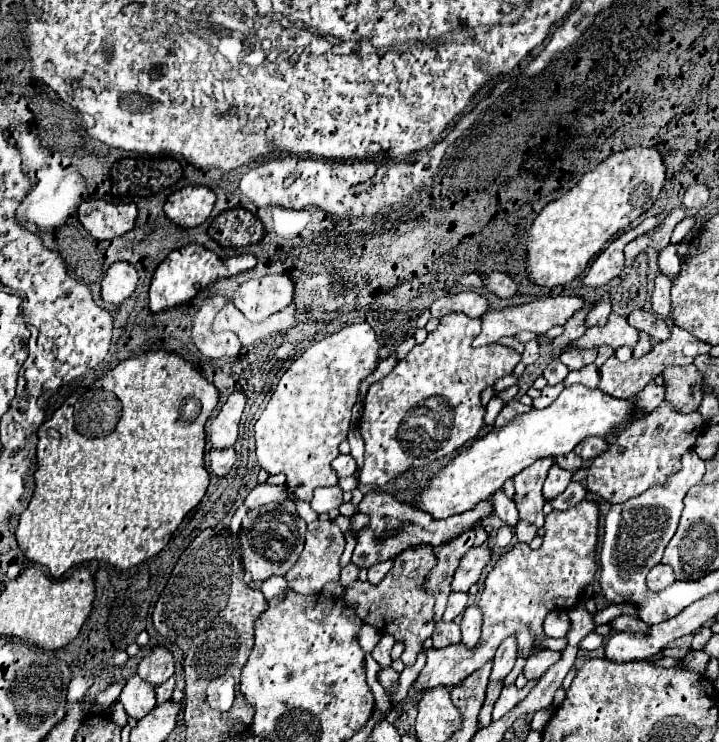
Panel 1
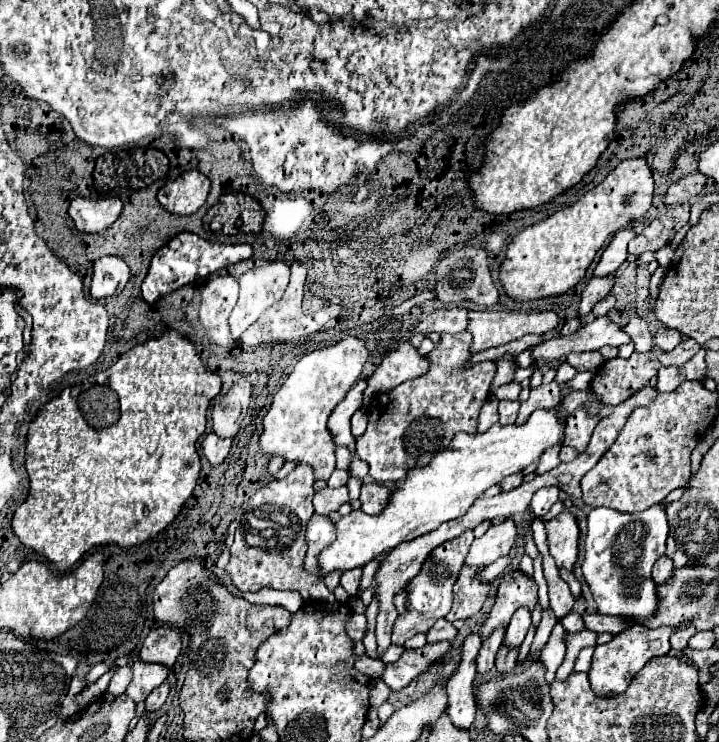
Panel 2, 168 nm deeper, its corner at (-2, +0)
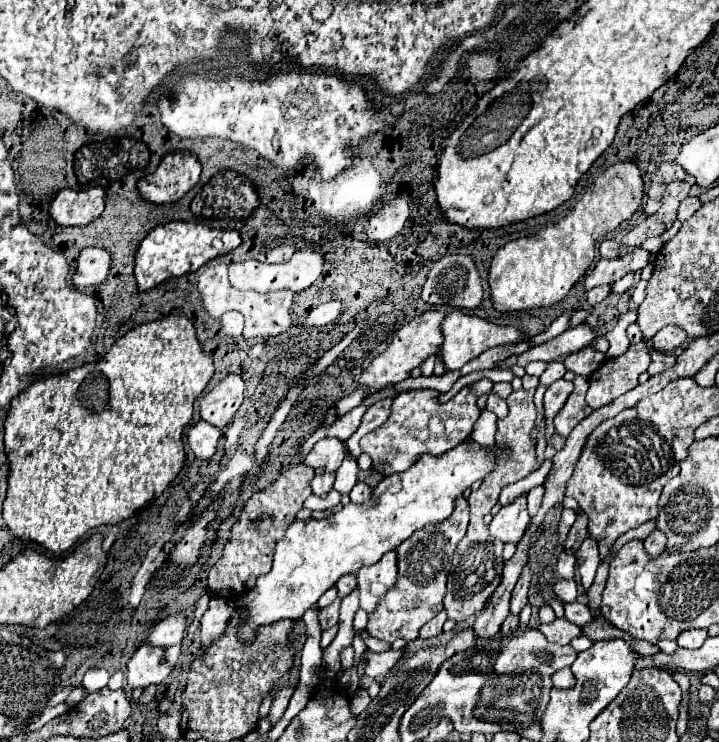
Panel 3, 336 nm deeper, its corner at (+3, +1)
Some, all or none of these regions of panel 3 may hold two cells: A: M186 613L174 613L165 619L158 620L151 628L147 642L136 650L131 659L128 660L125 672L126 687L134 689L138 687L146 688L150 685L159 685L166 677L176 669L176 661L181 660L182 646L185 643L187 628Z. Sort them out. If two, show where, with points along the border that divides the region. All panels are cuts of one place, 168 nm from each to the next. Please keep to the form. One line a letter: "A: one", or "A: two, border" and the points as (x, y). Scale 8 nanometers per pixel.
A: two, border (146, 642), (158, 646), (169, 646), (179, 643), (182, 645)

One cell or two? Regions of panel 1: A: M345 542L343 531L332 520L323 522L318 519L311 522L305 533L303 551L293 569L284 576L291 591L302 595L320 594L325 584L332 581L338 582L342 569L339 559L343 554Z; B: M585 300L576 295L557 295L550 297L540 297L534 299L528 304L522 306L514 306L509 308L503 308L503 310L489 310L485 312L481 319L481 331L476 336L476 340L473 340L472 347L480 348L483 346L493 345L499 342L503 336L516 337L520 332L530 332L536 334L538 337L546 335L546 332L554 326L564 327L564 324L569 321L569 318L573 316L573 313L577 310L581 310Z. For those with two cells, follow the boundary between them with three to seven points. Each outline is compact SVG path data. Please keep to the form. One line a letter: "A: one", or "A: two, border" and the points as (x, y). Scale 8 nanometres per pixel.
A: one
B: one

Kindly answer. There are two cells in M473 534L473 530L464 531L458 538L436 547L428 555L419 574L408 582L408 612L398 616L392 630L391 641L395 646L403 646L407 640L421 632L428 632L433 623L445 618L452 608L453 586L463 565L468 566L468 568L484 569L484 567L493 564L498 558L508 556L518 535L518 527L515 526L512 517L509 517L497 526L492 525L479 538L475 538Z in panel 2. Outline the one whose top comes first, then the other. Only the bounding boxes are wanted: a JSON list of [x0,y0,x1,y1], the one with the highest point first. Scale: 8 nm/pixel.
[[464,517,518,569],[391,530,475,646]]

